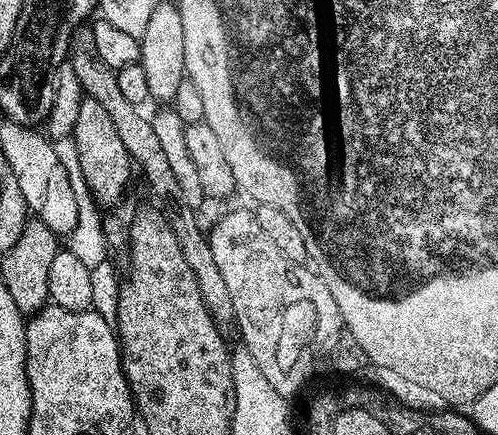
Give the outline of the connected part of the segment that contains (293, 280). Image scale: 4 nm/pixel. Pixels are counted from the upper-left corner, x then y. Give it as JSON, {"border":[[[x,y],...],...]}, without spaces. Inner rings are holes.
{"border":[[[239,209],[236,213],[227,213],[212,229],[209,229],[209,240],[213,251],[213,260],[225,279],[229,295],[233,299],[235,325],[243,336],[242,344],[253,355],[257,367],[261,367],[261,375],[273,383],[273,391],[291,399],[303,384],[312,380],[309,373],[312,361],[319,353],[323,353],[335,339],[339,328],[338,311],[335,310],[333,295],[321,283],[319,274],[314,268],[298,261],[285,259],[269,235],[261,231],[261,223],[257,223],[254,212]]]}

